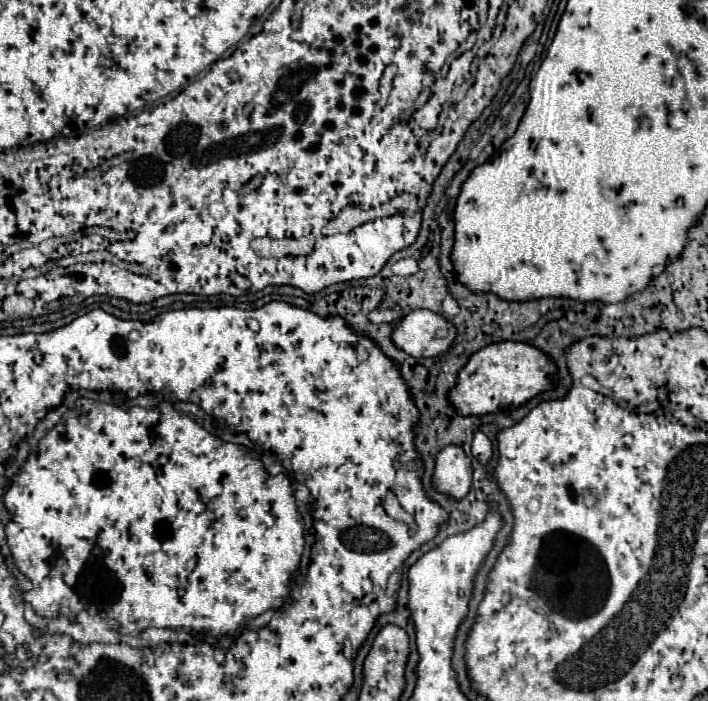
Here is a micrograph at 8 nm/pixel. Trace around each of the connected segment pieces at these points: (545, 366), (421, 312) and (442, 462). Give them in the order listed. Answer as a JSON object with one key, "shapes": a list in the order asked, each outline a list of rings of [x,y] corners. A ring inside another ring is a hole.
{"shapes":[[[[492,343],[476,351],[460,369],[456,385],[448,393],[448,403],[458,415],[486,415],[496,411],[512,411],[528,399],[550,387],[550,375],[556,371],[552,361],[536,347],[526,343]]],[[[418,309],[402,317],[390,335],[392,343],[412,357],[436,357],[450,347],[454,337],[456,329],[442,315],[428,309]],[[438,329],[446,329],[448,335],[436,339],[434,333]]],[[[444,447],[436,455],[432,487],[438,493],[452,497],[454,501],[460,501],[468,495],[470,485],[472,485],[470,461],[462,447]]]]}

